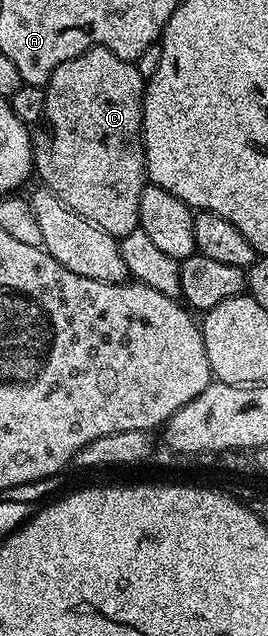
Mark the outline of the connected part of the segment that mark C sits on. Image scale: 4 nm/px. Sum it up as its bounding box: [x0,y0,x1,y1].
[33,45,145,239]

